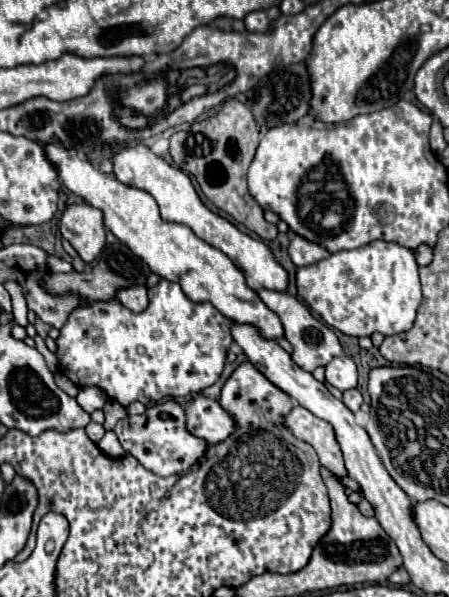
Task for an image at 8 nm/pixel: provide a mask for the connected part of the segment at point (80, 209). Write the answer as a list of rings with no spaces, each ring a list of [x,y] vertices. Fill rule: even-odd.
[[[70,204],[60,218],[60,234],[76,248],[76,252],[80,254],[80,258],[84,262],[92,262],[100,254],[100,250],[104,248],[104,242],[106,242],[102,212],[90,204]]]

